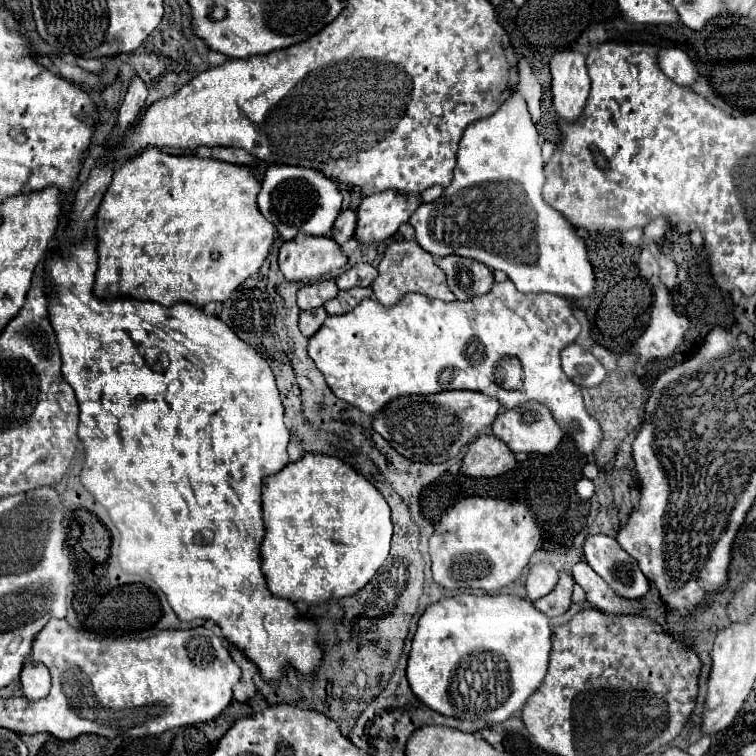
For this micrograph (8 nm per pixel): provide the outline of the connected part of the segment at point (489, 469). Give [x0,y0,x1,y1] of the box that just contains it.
[461,436,517,478]

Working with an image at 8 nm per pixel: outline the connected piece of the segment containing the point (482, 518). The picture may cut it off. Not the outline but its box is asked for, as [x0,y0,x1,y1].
[429,496,541,594]

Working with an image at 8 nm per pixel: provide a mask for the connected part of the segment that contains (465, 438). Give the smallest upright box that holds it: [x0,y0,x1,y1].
[373,392,501,462]

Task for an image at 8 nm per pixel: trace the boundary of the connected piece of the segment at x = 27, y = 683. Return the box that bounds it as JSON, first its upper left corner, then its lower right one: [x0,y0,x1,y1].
[21,660,51,700]

